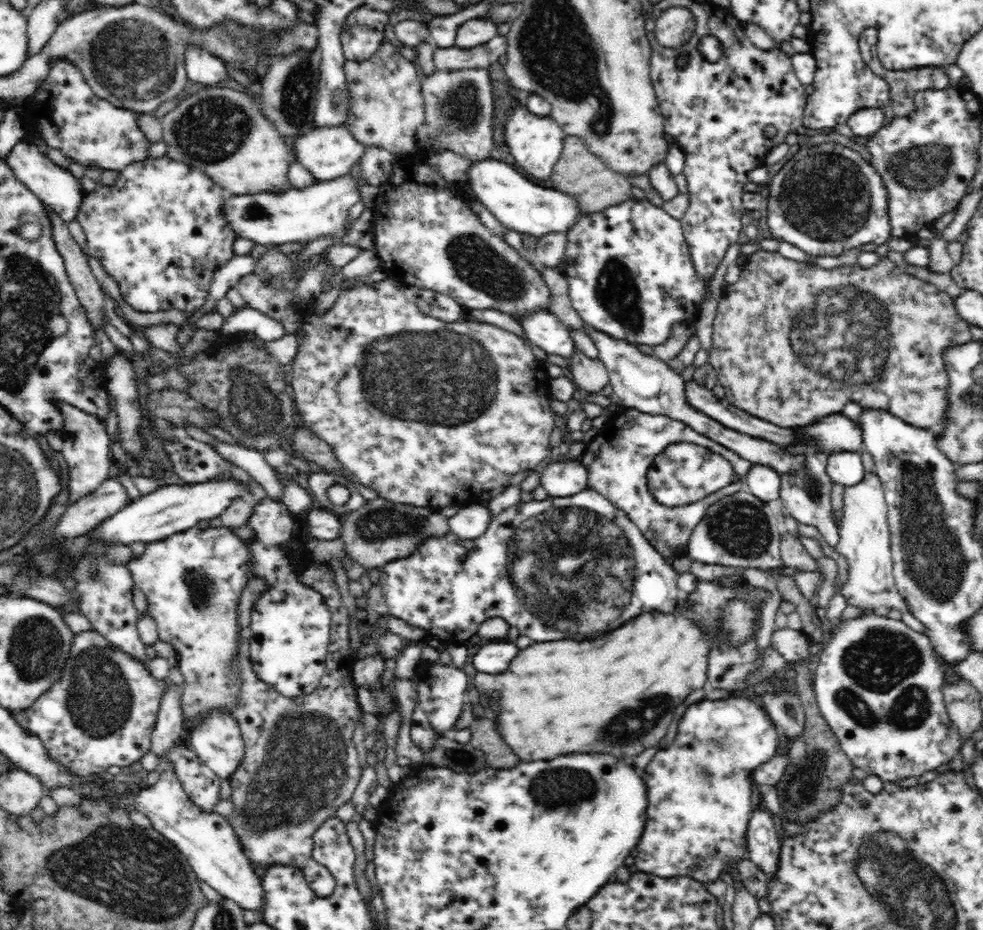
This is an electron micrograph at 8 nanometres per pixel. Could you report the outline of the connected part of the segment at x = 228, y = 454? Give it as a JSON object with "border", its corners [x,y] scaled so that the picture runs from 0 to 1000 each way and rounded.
{"border":[[[222,473],[216,476],[215,481],[231,497],[236,497],[246,505],[250,505],[268,523],[276,537],[286,540],[288,520],[284,517],[283,509],[271,497],[266,485]]]}

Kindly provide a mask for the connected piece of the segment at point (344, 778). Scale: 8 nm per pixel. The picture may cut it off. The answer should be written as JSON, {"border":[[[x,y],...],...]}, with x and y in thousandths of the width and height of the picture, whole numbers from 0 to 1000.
{"border":[[[332,604],[316,605],[303,623],[325,637],[337,658],[337,678],[331,710],[331,720],[320,742],[309,748],[287,748],[274,735],[267,733],[258,723],[255,712],[241,708],[239,718],[243,718],[244,744],[239,753],[235,769],[242,775],[245,791],[249,799],[249,815],[240,830],[233,834],[236,846],[238,871],[231,883],[240,894],[248,918],[256,932],[273,934],[280,929],[305,933],[315,956],[322,963],[332,965],[340,959],[341,946],[338,939],[317,923],[318,897],[334,882],[340,880],[342,871],[358,859],[369,830],[360,800],[360,783],[368,768],[363,753],[363,737],[358,731],[357,716],[360,703],[356,699],[354,681],[354,656],[348,647],[348,639],[340,623],[340,614]]]}

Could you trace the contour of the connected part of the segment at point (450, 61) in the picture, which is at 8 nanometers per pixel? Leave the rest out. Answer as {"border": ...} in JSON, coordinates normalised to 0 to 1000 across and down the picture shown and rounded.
{"border":[[[505,38],[492,47],[478,53],[460,49],[457,52],[443,51],[440,67],[444,75],[495,73],[506,69],[507,63],[516,58],[517,44],[515,38]]]}

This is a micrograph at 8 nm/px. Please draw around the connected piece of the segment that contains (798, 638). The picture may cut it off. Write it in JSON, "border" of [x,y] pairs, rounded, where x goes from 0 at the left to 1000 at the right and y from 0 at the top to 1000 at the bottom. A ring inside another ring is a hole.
{"border":[[[796,675],[785,681],[783,692],[798,708],[799,712],[803,712],[807,716],[810,712],[822,708],[822,699],[824,699],[826,689],[816,677]]]}

